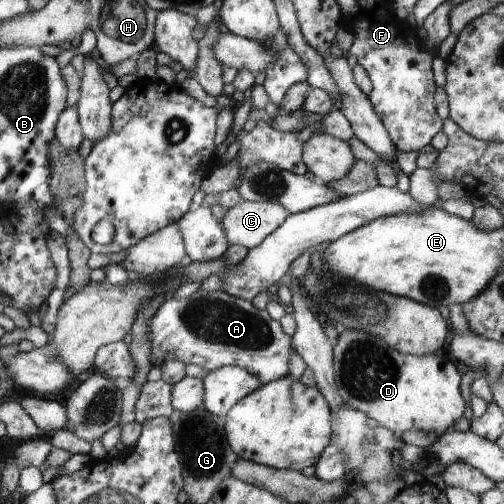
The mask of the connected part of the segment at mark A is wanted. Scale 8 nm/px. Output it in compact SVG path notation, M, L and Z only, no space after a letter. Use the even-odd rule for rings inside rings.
M196 290L191 297L174 295L161 304L158 312L152 315L147 324L149 328L149 345L152 358L151 364L164 364L166 354L174 354L177 360L185 365L194 364L216 371L217 368L232 365L246 369L260 380L261 384L281 379L290 372L291 355L296 352L293 338L281 327L279 321L272 319L266 309L257 309L252 301L233 297L223 290Z

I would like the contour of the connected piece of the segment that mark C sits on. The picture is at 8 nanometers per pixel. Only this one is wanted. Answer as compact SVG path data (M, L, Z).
M244 201L229 208L221 221L229 244L257 247L290 216L282 204L270 201Z

